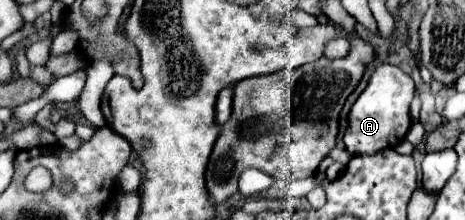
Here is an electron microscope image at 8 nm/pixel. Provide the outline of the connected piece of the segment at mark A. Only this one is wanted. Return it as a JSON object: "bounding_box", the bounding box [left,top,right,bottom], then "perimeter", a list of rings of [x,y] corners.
{"bounding_box":[344,63,414,155],"perimeter":[[[380,63],[374,69],[372,79],[368,81],[366,89],[356,99],[354,107],[348,113],[348,125],[344,129],[344,145],[350,155],[356,153],[378,153],[380,149],[396,147],[404,141],[410,129],[410,101],[414,93],[414,81],[406,75],[400,67],[390,63]]]}

